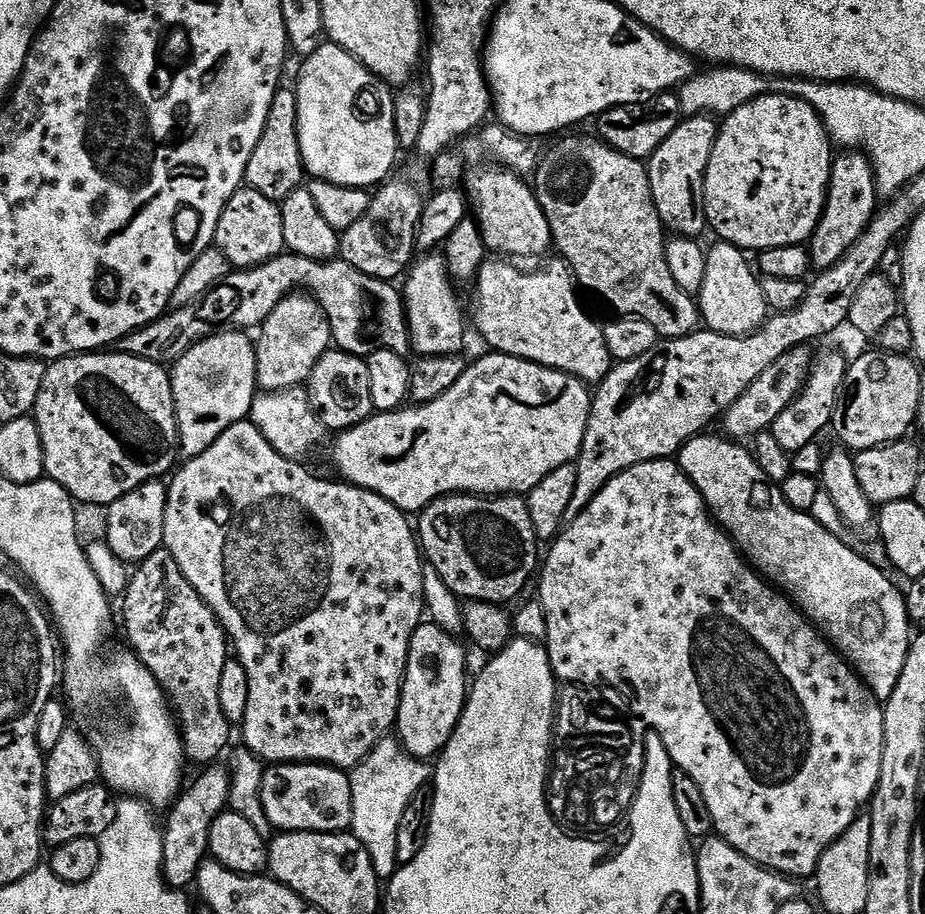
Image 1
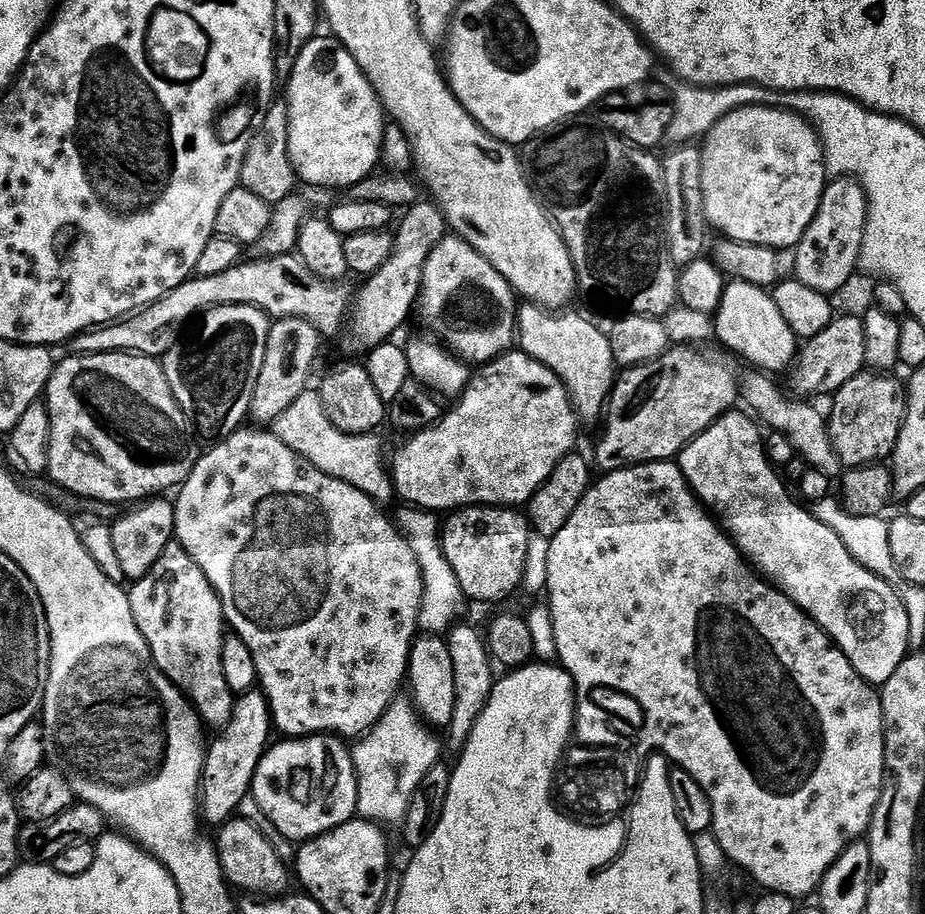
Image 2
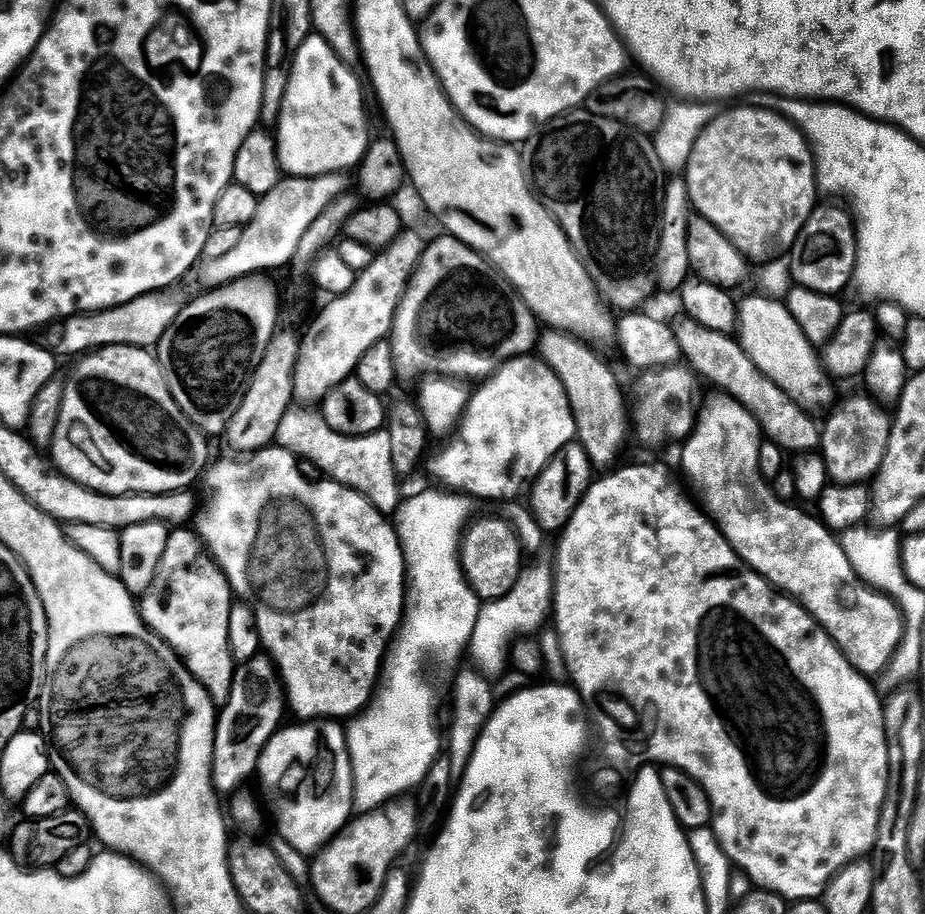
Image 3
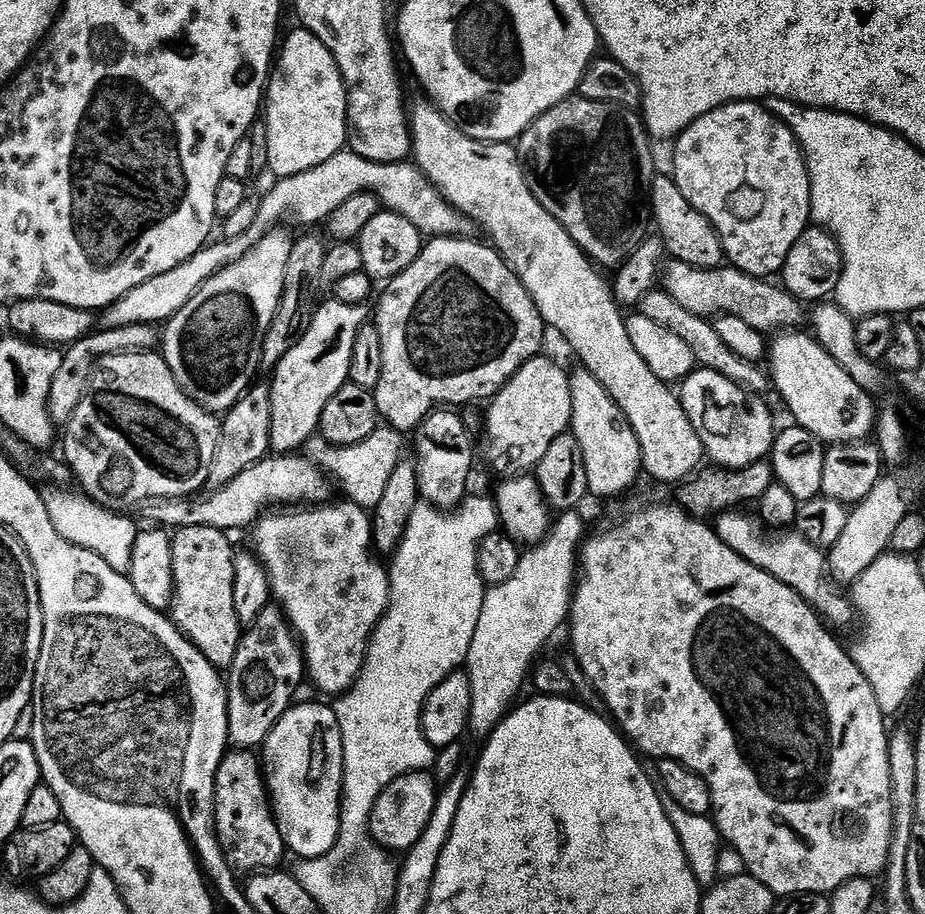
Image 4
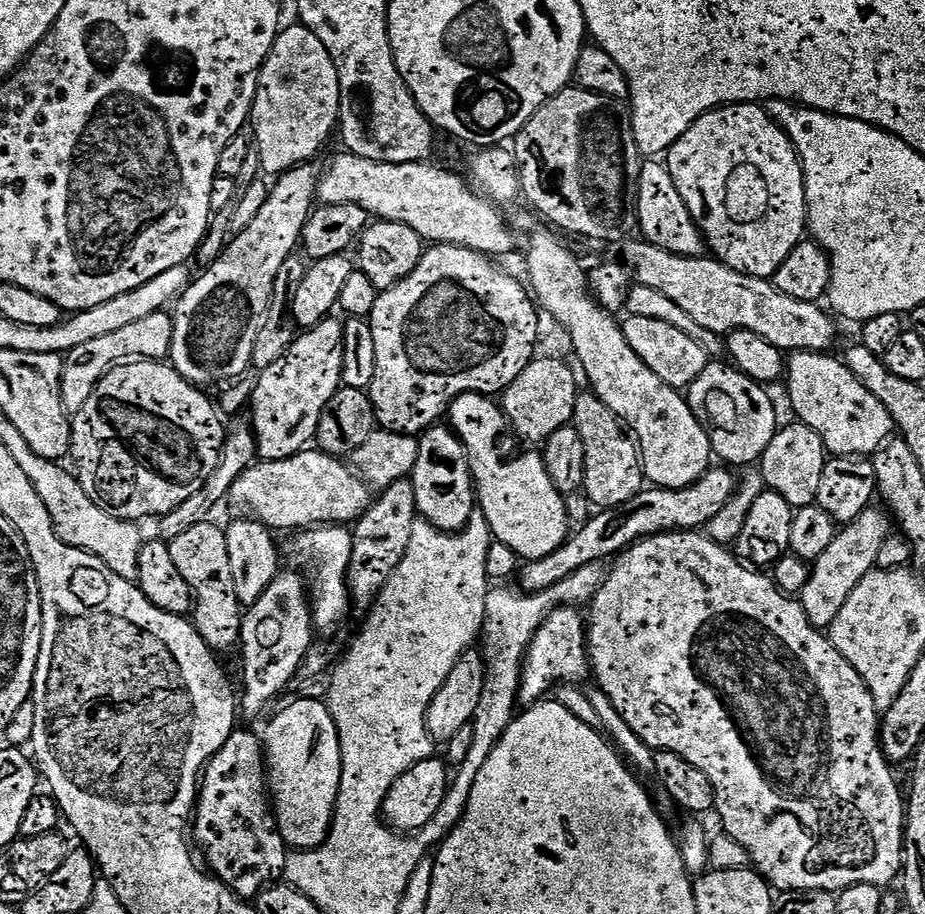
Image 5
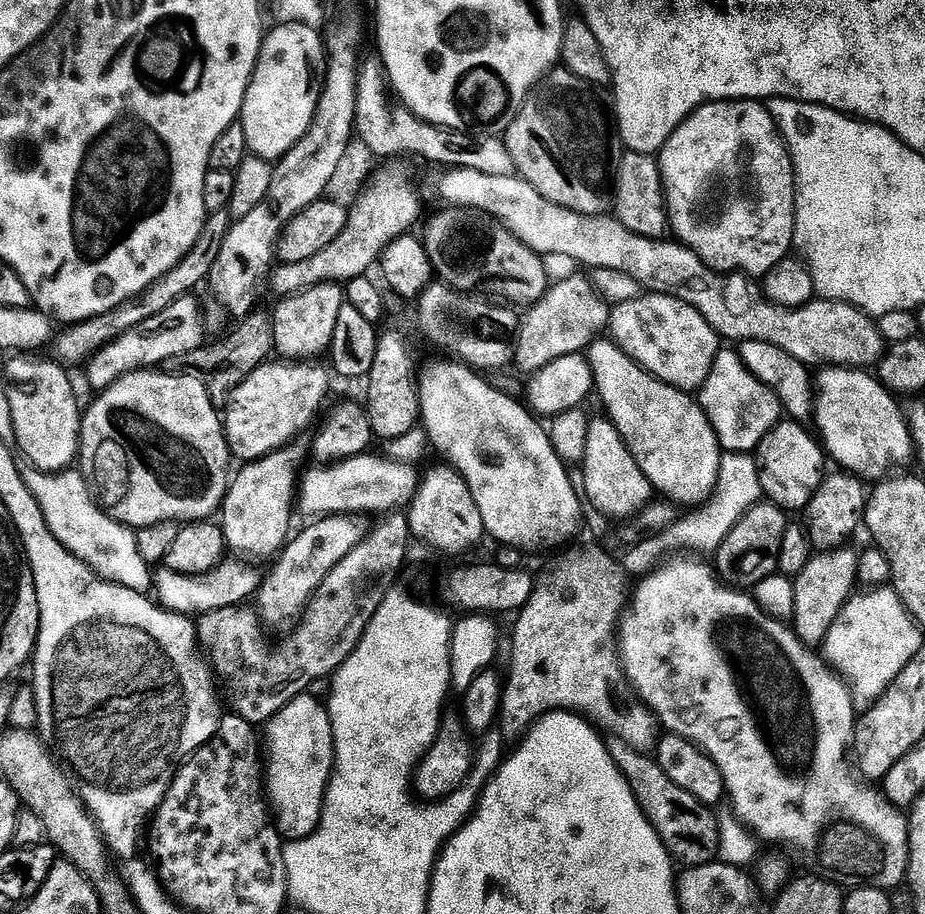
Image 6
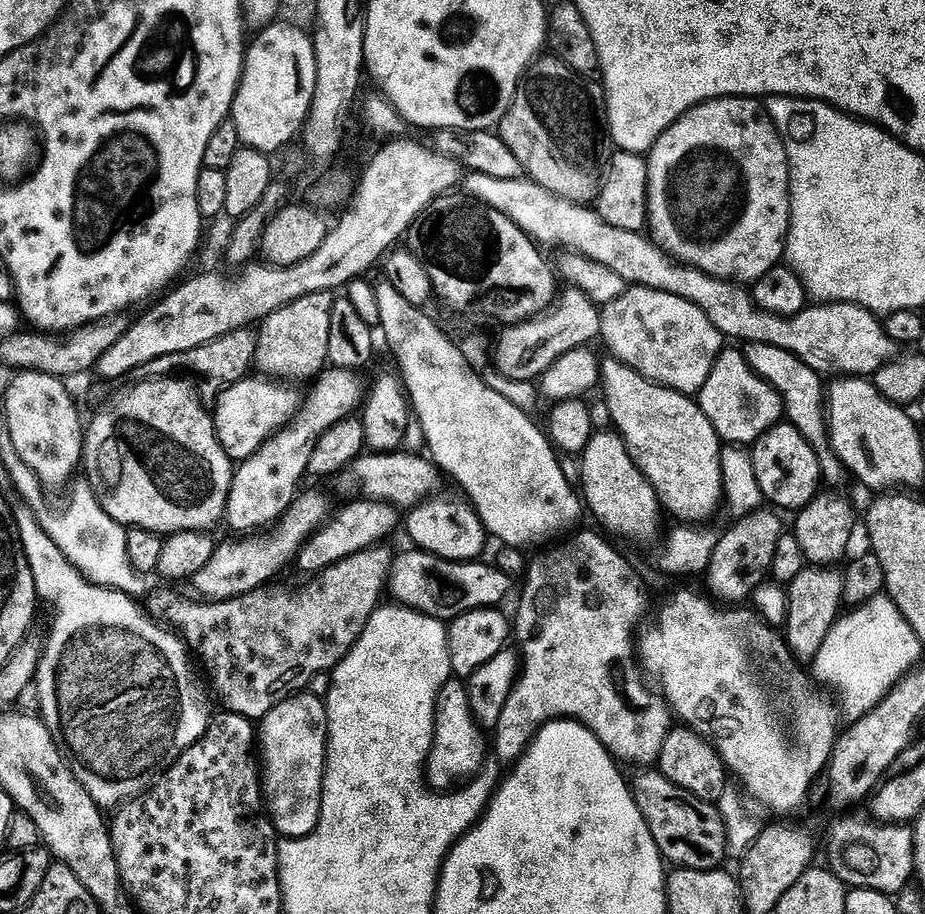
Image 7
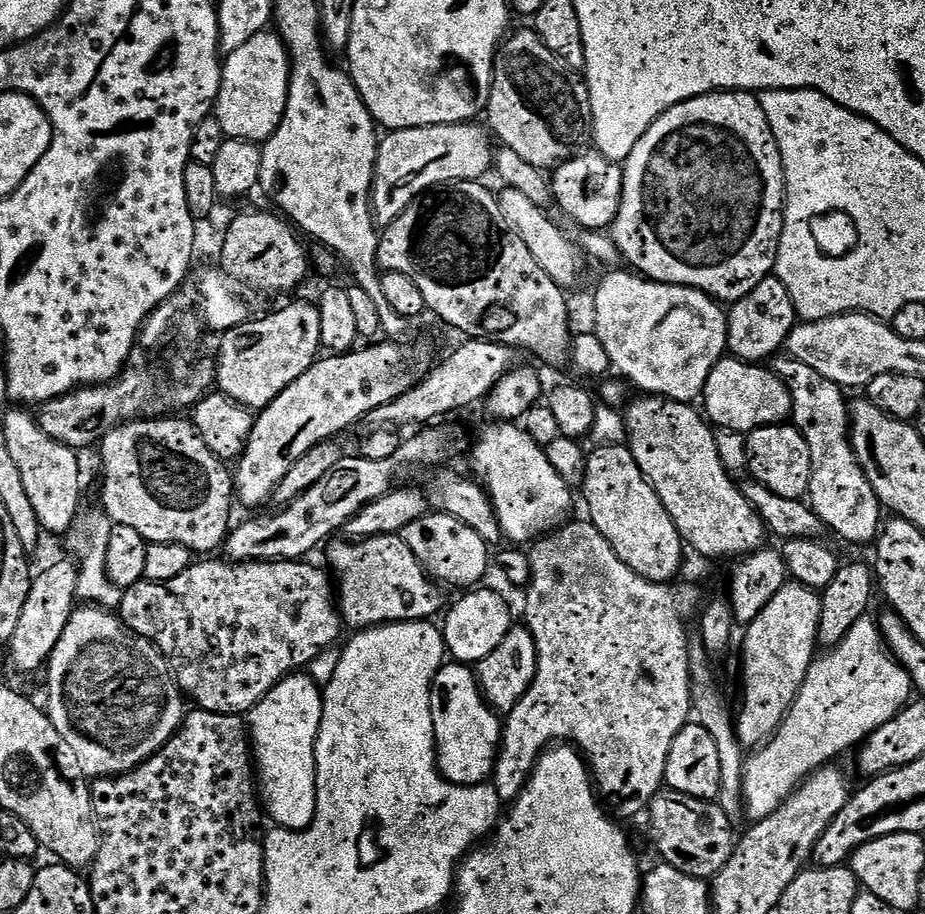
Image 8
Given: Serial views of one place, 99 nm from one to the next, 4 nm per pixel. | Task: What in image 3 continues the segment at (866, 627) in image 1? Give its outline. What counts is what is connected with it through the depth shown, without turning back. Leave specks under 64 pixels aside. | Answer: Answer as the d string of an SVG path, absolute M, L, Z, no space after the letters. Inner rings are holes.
M715 395L705 402L701 412L699 409L692 435L683 445L684 472L700 487L700 496L704 499L703 511L715 521L720 533L727 538L740 559L764 577L773 588L791 596L797 604L803 606L816 623L826 629L829 638L863 676L879 677L888 667L903 636L900 607L883 592L868 587L856 575L852 563L846 558L843 543L815 515L776 516L780 500L772 493L773 485L760 475L758 466L758 450L762 443L760 423L734 397Z

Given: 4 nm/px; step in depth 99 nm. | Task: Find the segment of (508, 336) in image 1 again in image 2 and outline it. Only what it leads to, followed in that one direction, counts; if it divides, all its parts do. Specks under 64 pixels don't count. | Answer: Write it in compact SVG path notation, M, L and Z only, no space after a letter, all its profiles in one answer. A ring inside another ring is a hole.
M531 302L523 306L518 312L519 351L542 362L564 383L581 421L599 421L605 415L618 379L618 365L607 335L576 312L545 310Z

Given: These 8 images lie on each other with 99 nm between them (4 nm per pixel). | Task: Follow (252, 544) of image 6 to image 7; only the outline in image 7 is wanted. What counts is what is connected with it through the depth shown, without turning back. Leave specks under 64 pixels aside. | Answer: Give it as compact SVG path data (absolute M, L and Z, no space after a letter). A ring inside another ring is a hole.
M346 368L325 371L313 383L317 384L313 386L312 393L302 400L290 423L280 428L249 460L243 461L235 469L226 513L226 524L236 531L233 533L246 534L251 530L261 529L287 513L292 501L297 499L296 487L299 486L300 479L305 479L310 449L322 434L326 434L326 430L349 419L355 413L352 411L361 407L366 392L360 389L360 380L356 376L359 375L355 371Z

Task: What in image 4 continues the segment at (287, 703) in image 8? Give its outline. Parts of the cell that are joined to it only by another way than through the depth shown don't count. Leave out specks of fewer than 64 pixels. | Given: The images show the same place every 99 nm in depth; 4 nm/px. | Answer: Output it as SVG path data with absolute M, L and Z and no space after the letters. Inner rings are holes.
M321 702L298 704L288 709L262 745L262 767L272 814L284 839L285 849L300 860L313 860L325 856L340 837L340 809L344 794L344 747L342 730L338 726L335 707Z

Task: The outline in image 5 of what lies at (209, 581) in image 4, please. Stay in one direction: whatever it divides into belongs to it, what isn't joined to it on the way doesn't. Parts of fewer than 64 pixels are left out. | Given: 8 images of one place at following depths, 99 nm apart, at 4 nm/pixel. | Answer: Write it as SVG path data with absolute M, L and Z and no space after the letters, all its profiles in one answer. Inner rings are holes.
M212 523L190 526L190 530L178 534L178 538L167 541L167 545L174 566L192 590L195 607L200 607L208 615L195 617L198 634L208 643L209 648L220 653L227 648L237 647L242 606L234 590L234 574L230 571L230 550L226 550L226 531ZM227 612L228 616L224 616Z

